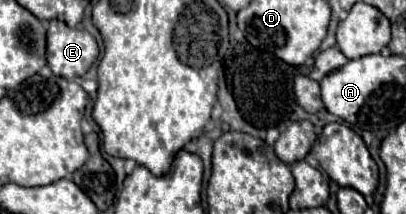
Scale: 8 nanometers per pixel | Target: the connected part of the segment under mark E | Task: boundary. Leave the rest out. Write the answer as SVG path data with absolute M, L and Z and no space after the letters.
M52 20L48 28L46 56L48 66L56 76L72 80L84 76L96 62L98 44L90 32L70 28L62 20Z

